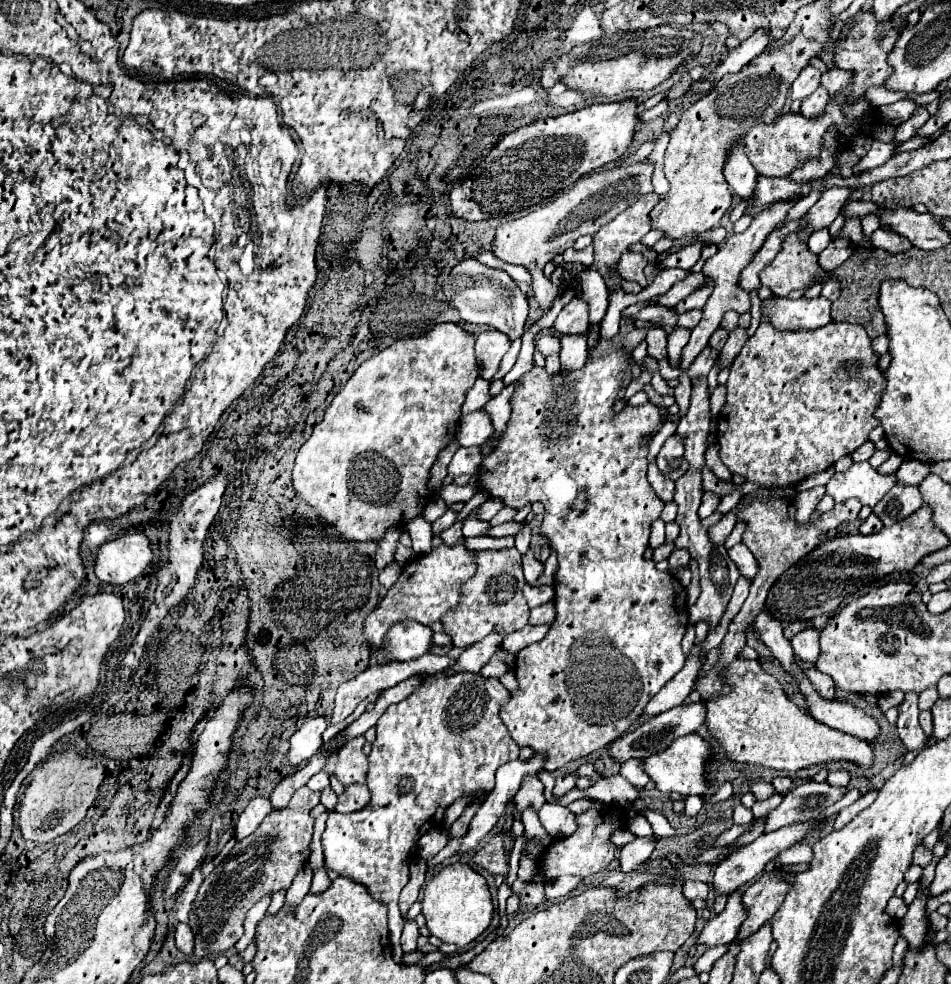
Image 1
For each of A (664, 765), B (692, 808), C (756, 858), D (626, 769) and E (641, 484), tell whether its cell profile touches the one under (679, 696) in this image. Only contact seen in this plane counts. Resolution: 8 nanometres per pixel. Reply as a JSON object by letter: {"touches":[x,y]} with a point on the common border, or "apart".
{"A":"apart","B":"apart","C":"apart","D":"apart","E":{"touches":[662,687]}}

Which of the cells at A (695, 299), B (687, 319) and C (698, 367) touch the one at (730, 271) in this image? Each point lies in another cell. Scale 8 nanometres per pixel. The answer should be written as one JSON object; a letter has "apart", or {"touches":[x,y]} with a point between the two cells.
{"A":{"touches":[711,291]},"B":{"touches":[699,320]},"C":{"touches":[696,356]}}

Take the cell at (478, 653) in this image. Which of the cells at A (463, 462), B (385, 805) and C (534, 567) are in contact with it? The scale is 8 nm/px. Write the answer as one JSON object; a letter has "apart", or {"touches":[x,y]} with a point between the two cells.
{"A":"apart","B":{"touches":[460,672]},"C":"apart"}

